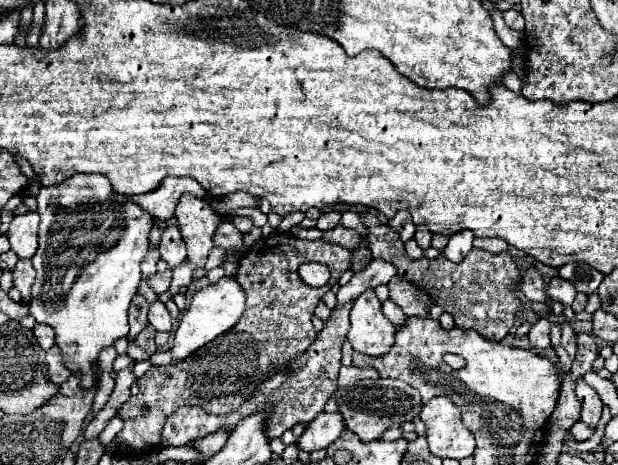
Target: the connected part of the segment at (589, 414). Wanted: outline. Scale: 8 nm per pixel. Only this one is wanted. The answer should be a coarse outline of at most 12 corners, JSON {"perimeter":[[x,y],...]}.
{"perimeter":[[582,378],[574,388],[580,404],[580,420],[598,426],[602,400]]}

